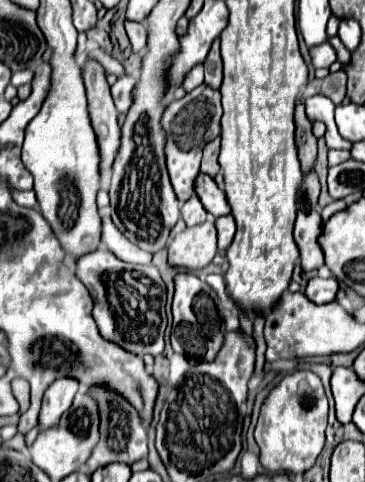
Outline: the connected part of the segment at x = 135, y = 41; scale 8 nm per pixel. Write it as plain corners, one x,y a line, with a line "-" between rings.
126,22
126,32
128,32
128,38
132,42
132,50
140,52
144,48
144,38
146,38
144,24
140,24
140,22

